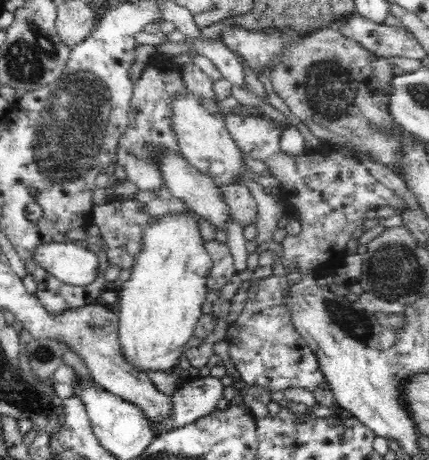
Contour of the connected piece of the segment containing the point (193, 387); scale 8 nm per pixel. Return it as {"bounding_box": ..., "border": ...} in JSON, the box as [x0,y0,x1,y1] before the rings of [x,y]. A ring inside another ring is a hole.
{"bounding_box":[154,375,224,434],"border":[[[212,375],[199,378],[184,377],[180,389],[170,395],[170,400],[174,403],[170,417],[156,423],[154,432],[164,434],[212,415],[218,409],[218,401],[223,398],[224,388],[222,382]]]}

